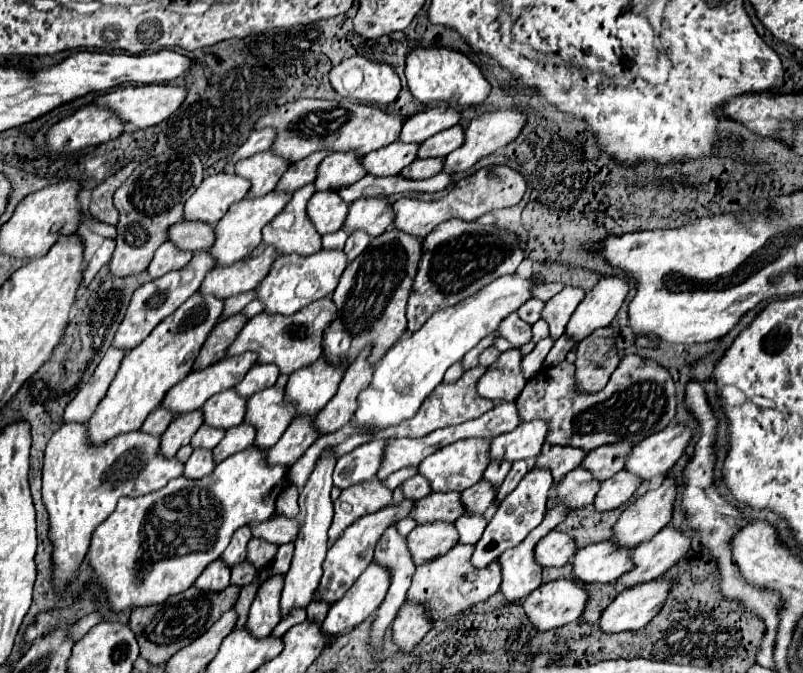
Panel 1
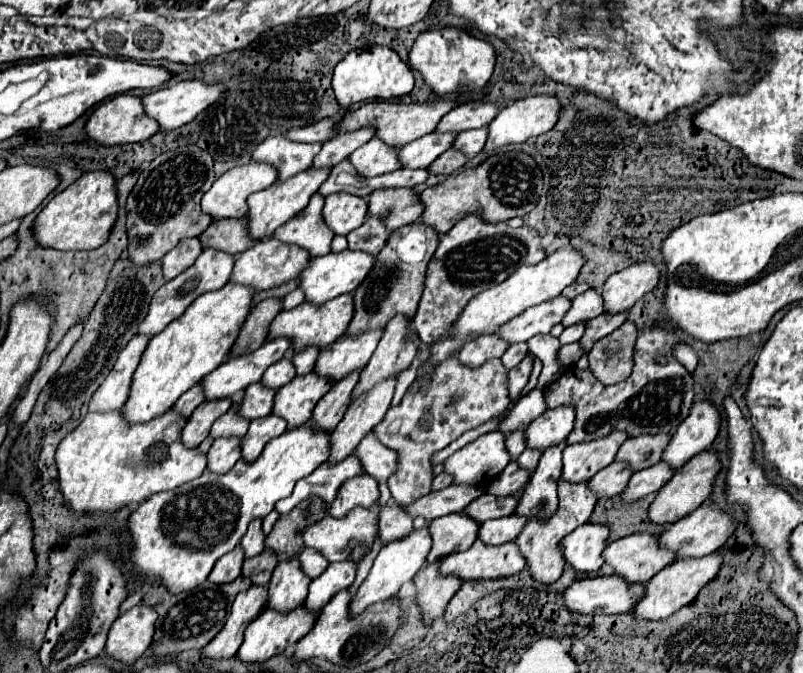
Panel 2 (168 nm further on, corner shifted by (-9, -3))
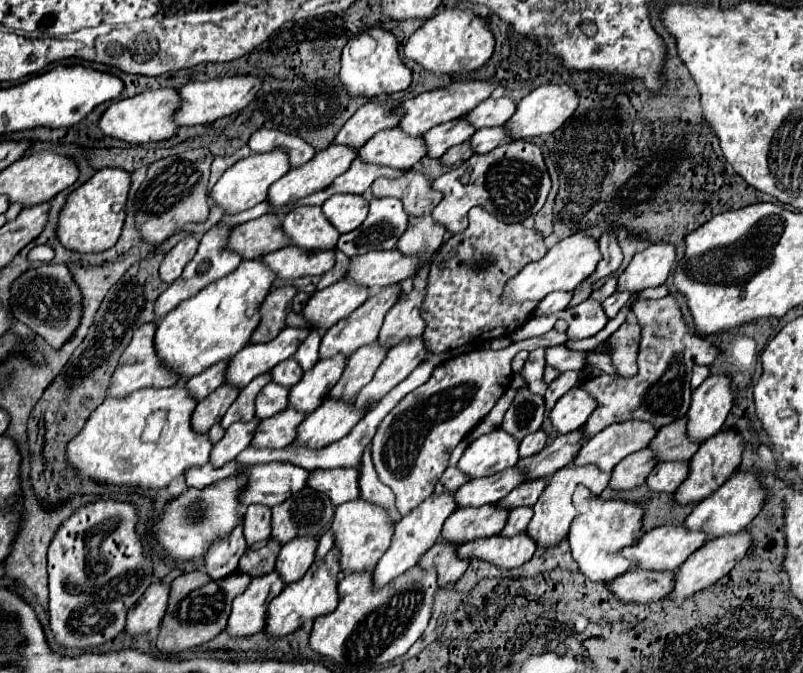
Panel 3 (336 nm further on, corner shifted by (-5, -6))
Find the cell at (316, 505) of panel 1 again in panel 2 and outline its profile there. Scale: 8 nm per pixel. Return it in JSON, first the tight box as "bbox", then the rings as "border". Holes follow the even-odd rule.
{"bbox":[329,376,397,462],"border":[[[391,376],[375,384],[371,392],[365,392],[357,400],[353,400],[343,420],[337,424],[335,432],[331,434],[329,462],[339,462],[351,456],[359,440],[383,420],[385,412],[391,406],[395,384],[397,376]]]}

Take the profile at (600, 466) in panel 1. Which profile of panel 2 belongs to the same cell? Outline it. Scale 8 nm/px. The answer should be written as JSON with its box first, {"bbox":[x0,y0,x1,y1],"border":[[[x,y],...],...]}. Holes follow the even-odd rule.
{"bbox":[615,434,671,472],"border":[[[643,434],[637,438],[627,438],[627,442],[619,448],[619,456],[615,460],[627,460],[633,472],[649,468],[661,460],[669,440],[671,434]]]}

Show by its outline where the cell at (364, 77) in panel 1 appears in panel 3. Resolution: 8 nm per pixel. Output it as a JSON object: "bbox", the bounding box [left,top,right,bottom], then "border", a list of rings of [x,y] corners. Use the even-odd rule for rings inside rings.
{"bbox":[339,27,411,99],"border":[[[379,27],[369,28],[363,32],[352,39],[351,55],[349,55],[349,45],[343,49],[339,79],[347,95],[373,99],[379,95],[391,95],[397,91],[405,91],[411,85],[411,69],[401,61],[397,53],[397,39],[393,37],[393,33]]]}

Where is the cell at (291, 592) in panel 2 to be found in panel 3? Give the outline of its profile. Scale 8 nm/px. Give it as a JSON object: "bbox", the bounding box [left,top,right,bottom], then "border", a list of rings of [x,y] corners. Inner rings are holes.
{"bbox":[277,537,317,585],"border":[[[299,537],[291,543],[283,545],[279,557],[277,557],[277,571],[281,573],[281,579],[285,585],[297,583],[313,565],[317,547],[317,537]]]}

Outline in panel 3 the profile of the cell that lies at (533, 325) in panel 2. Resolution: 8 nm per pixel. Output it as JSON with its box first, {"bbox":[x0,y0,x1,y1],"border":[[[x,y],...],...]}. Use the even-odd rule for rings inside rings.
{"bbox":[533,293,571,317],"border":[[[551,293],[551,295],[547,295],[545,299],[541,299],[539,301],[539,305],[535,307],[535,311],[533,311],[533,315],[535,317],[549,317],[549,315],[555,315],[555,313],[559,313],[559,311],[563,311],[567,305],[569,305],[569,301],[571,301],[571,293]]]}

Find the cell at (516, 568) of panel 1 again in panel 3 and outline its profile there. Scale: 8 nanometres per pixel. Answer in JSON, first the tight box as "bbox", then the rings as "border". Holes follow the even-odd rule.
{"bbox":[525,465,609,549],"border":[[[567,465],[567,467],[559,469],[559,471],[549,479],[549,483],[547,483],[543,495],[541,495],[539,501],[535,503],[535,507],[533,507],[533,517],[531,517],[531,521],[529,521],[529,525],[527,525],[527,529],[525,529],[525,533],[529,535],[529,539],[531,539],[537,547],[545,547],[545,549],[557,547],[557,545],[567,537],[571,521],[573,521],[575,515],[579,513],[579,511],[573,507],[573,501],[571,501],[575,487],[577,487],[577,485],[589,485],[591,495],[597,497],[597,495],[607,487],[607,483],[609,483],[609,473],[599,471],[595,465],[587,465],[587,467],[571,467],[571,465]]]}

